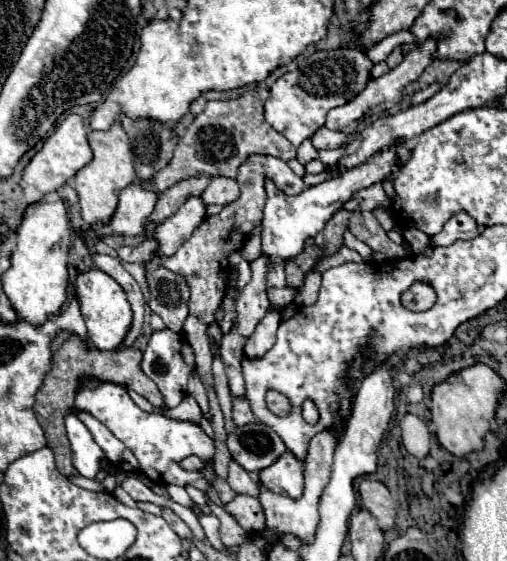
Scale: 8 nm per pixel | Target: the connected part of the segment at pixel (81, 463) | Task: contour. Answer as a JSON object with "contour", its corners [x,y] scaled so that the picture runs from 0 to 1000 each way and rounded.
{"contour":[[[146,738],[130,745],[130,770],[142,795],[142,827],[162,848],[185,852],[197,838],[197,820],[205,816],[205,806],[185,788],[174,763]]]}

